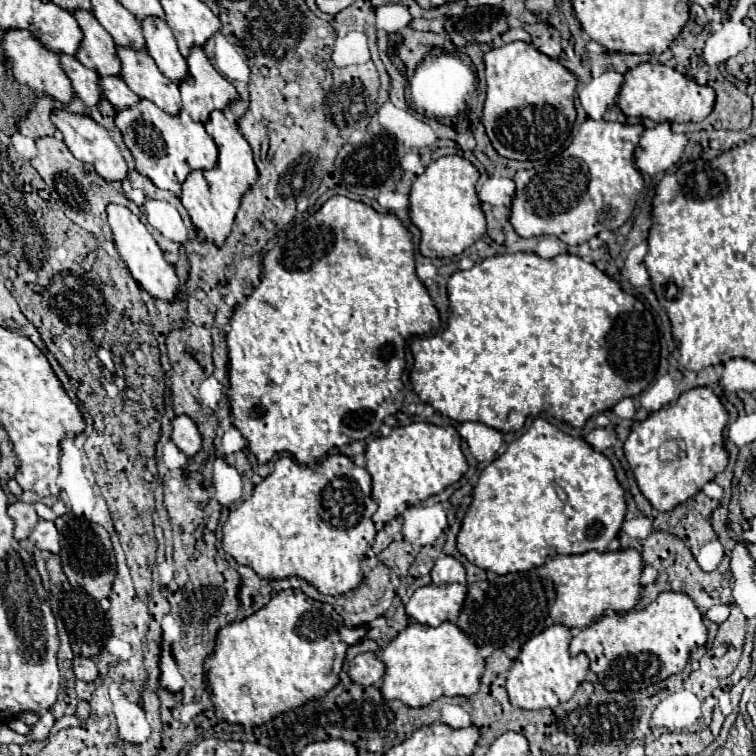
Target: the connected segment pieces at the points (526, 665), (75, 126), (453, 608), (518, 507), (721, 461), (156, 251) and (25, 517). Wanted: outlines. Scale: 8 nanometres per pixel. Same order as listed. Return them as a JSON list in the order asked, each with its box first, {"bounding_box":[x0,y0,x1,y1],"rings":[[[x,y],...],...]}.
[{"bounding_box":[507,625,589,709],"rings":[[[551,625],[533,639],[529,639],[519,657],[513,661],[507,675],[507,693],[513,707],[519,709],[547,709],[569,701],[575,689],[583,683],[589,671],[589,659],[585,655],[571,657],[569,647],[571,633],[563,625]]]},{"bounding_box":[51,109,127,183],"rings":[[[53,109],[51,111],[51,121],[63,133],[63,141],[69,147],[69,151],[73,153],[73,157],[77,157],[79,161],[85,161],[85,163],[93,165],[95,171],[107,183],[111,183],[111,181],[123,181],[127,177],[127,165],[125,165],[125,159],[123,159],[121,151],[117,149],[115,141],[109,137],[109,133],[105,131],[105,127],[99,125],[95,119],[91,119],[87,115],[71,113],[67,109]]]},{"bounding_box":[405,583,467,627],"rings":[[[459,583],[425,585],[411,595],[409,603],[405,605],[405,613],[411,621],[437,627],[443,621],[457,619],[463,607],[465,595],[467,595],[467,589],[465,585],[459,585]]]},{"bounding_box":[457,417,625,575],"rings":[[[537,417],[519,439],[509,443],[501,457],[483,469],[457,535],[457,551],[479,569],[493,571],[497,575],[523,573],[543,565],[553,553],[605,553],[607,545],[617,537],[623,519],[625,497],[609,459],[583,439],[565,435],[549,421]]]},{"bounding_box":[625,387,729,513],"rings":[[[695,387],[685,391],[675,405],[651,413],[633,427],[625,441],[625,457],[641,493],[657,511],[665,513],[681,505],[727,467],[729,457],[723,447],[725,423],[727,409],[719,397],[709,387]]]},{"bounding_box":[107,205,179,301],"rings":[[[107,205],[107,221],[111,225],[113,231],[113,241],[115,247],[121,255],[121,259],[125,261],[125,265],[129,267],[133,279],[147,289],[153,297],[163,299],[163,301],[173,301],[177,287],[179,287],[179,279],[175,275],[175,269],[171,263],[165,261],[165,255],[161,251],[161,247],[157,245],[157,241],[153,239],[153,235],[147,231],[147,227],[139,221],[139,217],[135,213],[131,213],[127,207],[123,205]]]},{"bounding_box":[9,501,39,541],"rings":[[[17,501],[13,505],[9,505],[9,515],[13,517],[15,521],[15,539],[21,541],[21,539],[27,539],[31,529],[37,525],[39,517],[33,509],[33,505],[29,503],[23,503],[23,501]]]}]

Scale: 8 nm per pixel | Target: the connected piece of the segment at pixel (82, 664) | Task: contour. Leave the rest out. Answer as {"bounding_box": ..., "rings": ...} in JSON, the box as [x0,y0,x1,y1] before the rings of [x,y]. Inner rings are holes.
{"bounding_box":[73,655,99,681],"rings":[[[81,655],[73,657],[73,671],[75,671],[77,679],[83,679],[83,681],[95,681],[99,675],[97,665],[91,659],[81,657]]]}

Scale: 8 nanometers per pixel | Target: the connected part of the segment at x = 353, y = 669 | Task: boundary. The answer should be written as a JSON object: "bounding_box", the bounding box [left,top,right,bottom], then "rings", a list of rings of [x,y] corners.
{"bounding_box":[349,653,385,685],"rings":[[[361,653],[349,665],[349,677],[359,685],[375,685],[383,679],[385,665],[377,659],[375,653]]]}

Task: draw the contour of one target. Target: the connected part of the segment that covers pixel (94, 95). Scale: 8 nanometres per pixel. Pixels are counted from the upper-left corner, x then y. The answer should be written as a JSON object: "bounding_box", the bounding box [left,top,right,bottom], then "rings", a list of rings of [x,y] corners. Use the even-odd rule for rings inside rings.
{"bounding_box":[59,53,101,107],"rings":[[[61,53],[59,59],[61,59],[63,71],[71,79],[71,85],[73,85],[73,91],[77,93],[77,97],[83,99],[85,105],[93,107],[101,97],[99,85],[97,85],[99,75],[93,69],[87,69],[83,63],[79,63],[77,57],[73,57],[73,55]]]}

